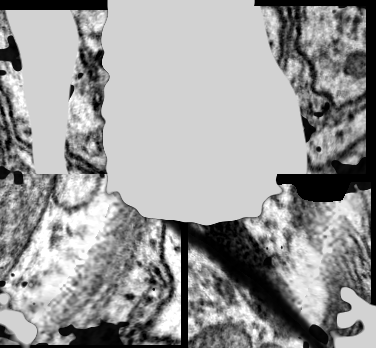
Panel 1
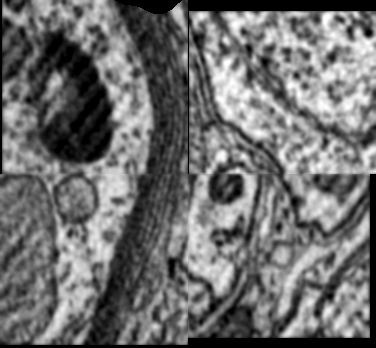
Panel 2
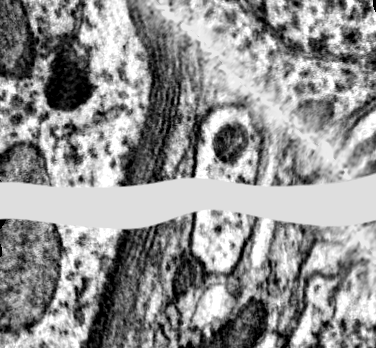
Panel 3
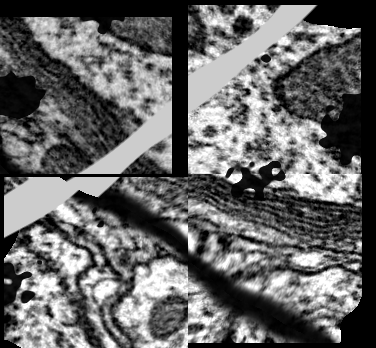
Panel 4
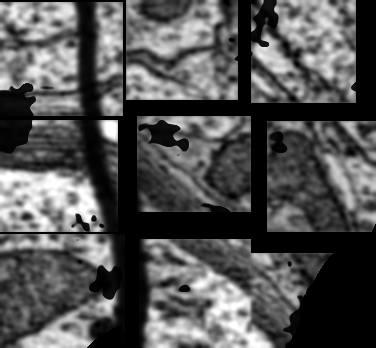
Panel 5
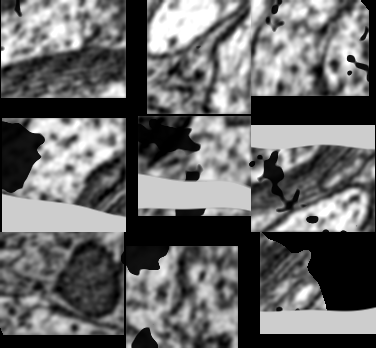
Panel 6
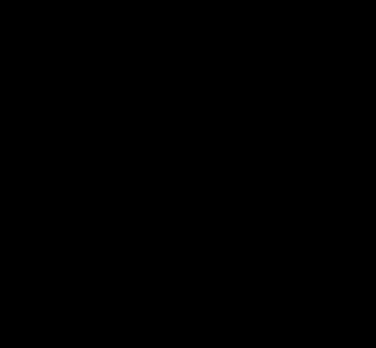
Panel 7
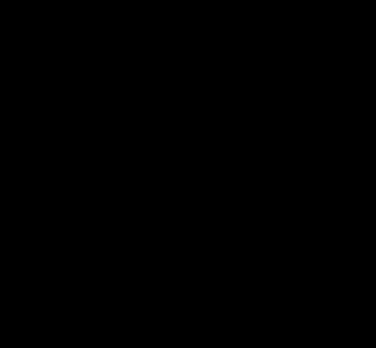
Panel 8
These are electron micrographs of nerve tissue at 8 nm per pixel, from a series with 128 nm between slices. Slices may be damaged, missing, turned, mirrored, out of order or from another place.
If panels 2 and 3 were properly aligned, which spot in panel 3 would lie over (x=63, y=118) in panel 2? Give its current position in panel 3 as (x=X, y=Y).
(x=55, y=79)

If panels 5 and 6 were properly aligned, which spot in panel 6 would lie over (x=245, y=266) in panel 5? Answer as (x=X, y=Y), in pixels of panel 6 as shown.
(x=24, y=82)

